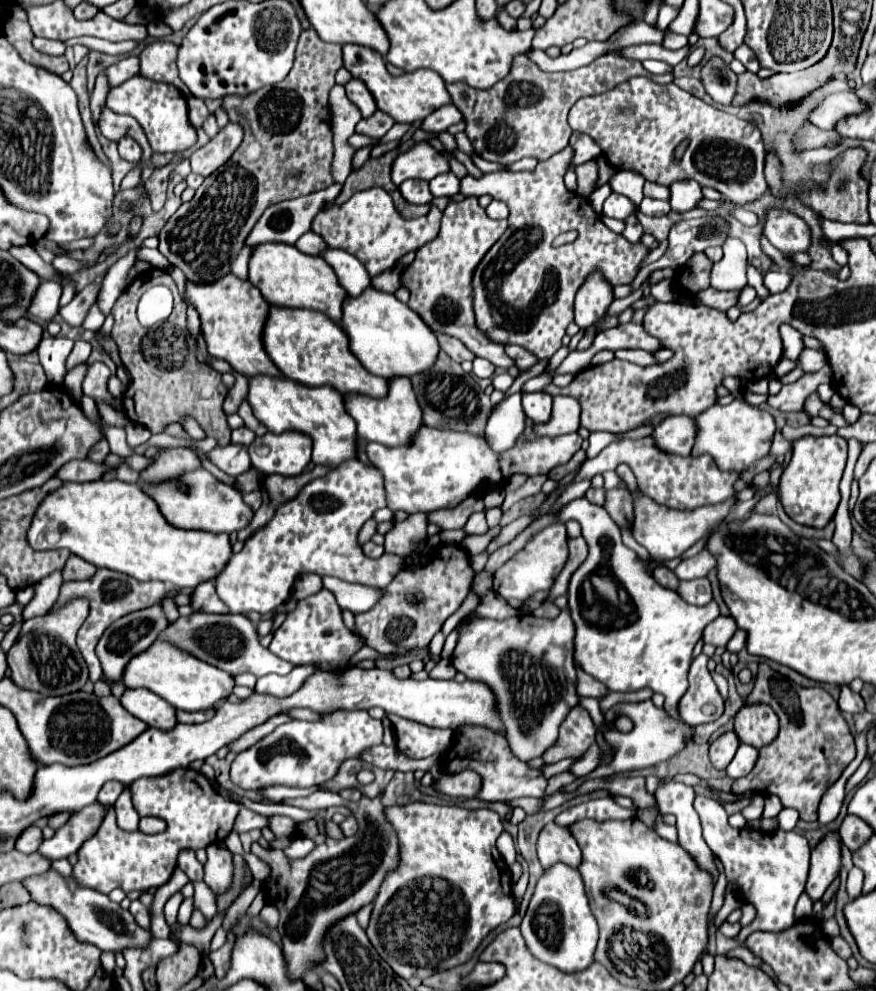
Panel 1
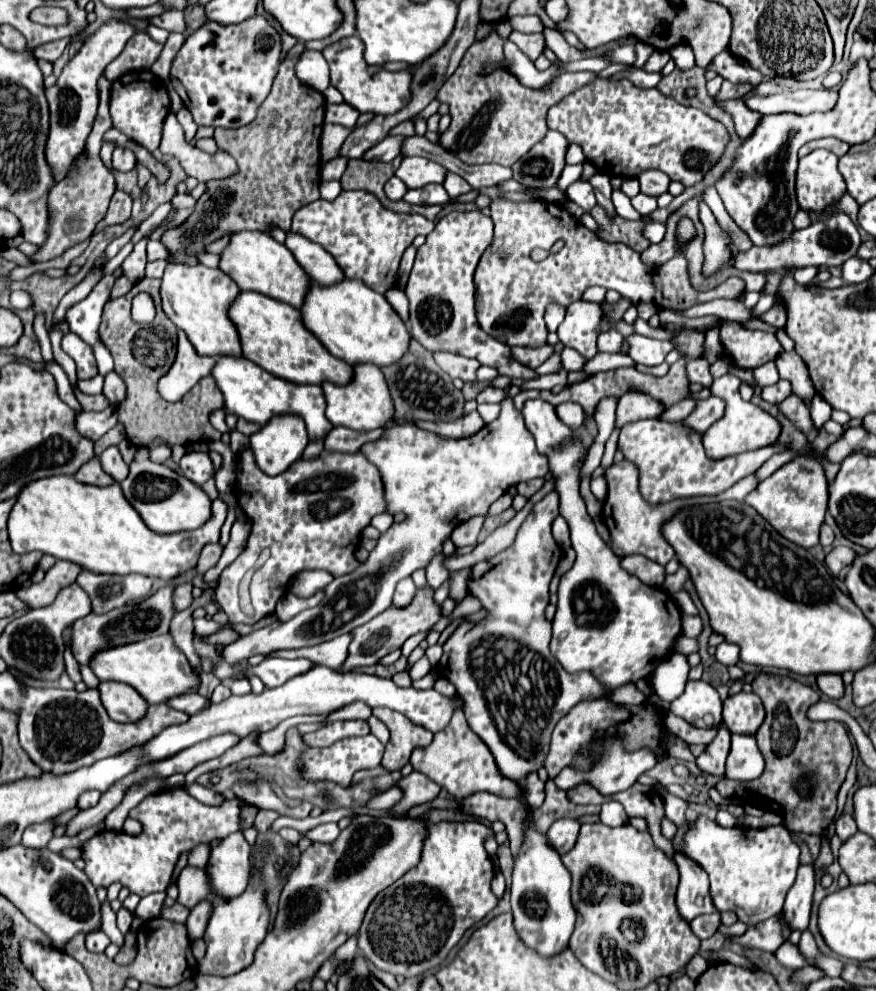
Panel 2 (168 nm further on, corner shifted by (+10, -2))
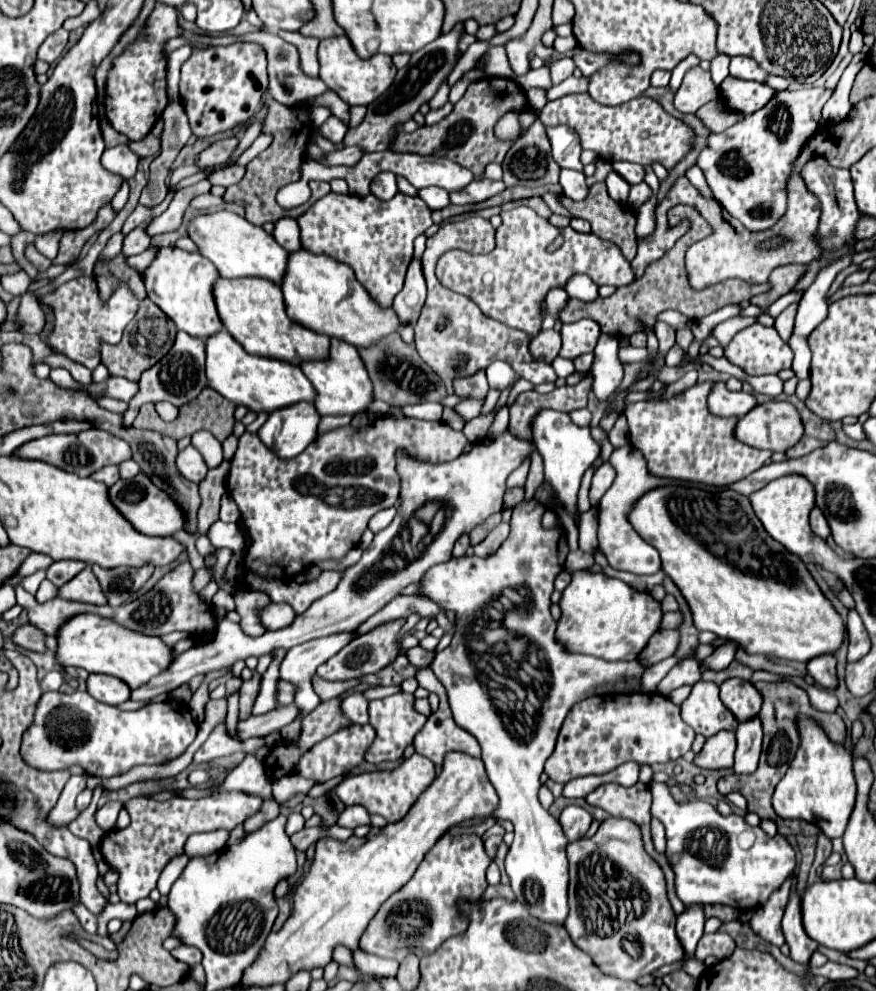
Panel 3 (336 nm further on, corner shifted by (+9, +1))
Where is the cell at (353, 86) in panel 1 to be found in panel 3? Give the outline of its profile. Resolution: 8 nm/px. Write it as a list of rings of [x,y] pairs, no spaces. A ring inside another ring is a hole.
[[[331,115],[328,121],[324,123],[324,137],[330,143],[334,143],[336,149],[344,149],[344,135],[346,135],[346,131],[348,131],[348,127],[342,121],[338,121],[338,118],[334,117],[334,115]]]

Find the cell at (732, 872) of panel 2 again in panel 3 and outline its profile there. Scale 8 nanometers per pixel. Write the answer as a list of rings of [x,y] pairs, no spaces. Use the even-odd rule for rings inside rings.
[[[652,783],[652,817],[660,819],[666,827],[666,857],[672,859],[672,869],[676,875],[676,895],[684,905],[692,903],[722,903],[744,913],[750,907],[760,907],[770,897],[776,887],[788,877],[796,867],[794,849],[786,837],[768,837],[760,827],[750,827],[744,817],[730,813],[720,815],[714,805],[702,799],[692,799],[686,803],[676,803],[664,783]]]

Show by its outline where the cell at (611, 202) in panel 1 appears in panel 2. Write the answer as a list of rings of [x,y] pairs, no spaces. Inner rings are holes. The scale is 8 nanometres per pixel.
[[[573,182],[569,188],[567,188],[567,198],[573,200],[575,204],[579,204],[585,212],[591,212],[595,206],[597,206],[597,200],[595,200],[595,192],[591,188],[589,182]]]

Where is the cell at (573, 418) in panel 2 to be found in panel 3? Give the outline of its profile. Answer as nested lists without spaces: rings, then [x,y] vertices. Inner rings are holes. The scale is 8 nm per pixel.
[[[588,409],[572,411],[572,413],[570,413],[570,417],[572,417],[572,421],[574,421],[578,427],[588,427],[588,425],[590,425],[590,421],[592,421],[592,415],[590,415],[590,411],[588,411]]]

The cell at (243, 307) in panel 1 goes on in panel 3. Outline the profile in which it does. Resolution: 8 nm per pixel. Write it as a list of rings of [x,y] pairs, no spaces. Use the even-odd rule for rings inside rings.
[[[160,247],[152,263],[142,271],[148,297],[176,323],[180,331],[200,339],[224,329],[212,301],[212,281],[216,281],[216,277],[220,275],[206,257],[200,257],[200,253],[182,251],[178,247]]]

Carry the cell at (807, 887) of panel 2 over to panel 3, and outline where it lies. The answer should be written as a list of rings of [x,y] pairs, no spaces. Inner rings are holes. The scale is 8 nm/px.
[[[794,889],[790,893],[790,901],[786,905],[781,927],[785,943],[790,949],[790,957],[800,965],[808,965],[818,945],[804,933],[804,927],[800,925],[800,897],[794,893]]]

